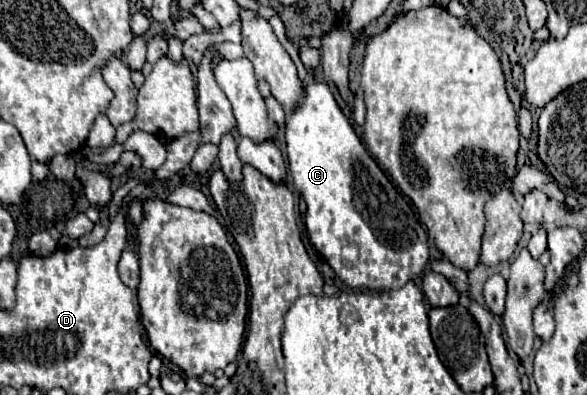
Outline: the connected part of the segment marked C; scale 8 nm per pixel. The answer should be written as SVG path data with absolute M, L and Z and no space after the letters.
M311 81L303 87L303 101L291 113L287 113L285 141L289 173L293 177L295 189L307 203L307 237L333 267L337 277L349 287L367 287L371 291L399 289L409 279L417 279L429 261L425 229L421 227L407 199L397 191L397 187L379 169L375 159L367 153L325 81Z

